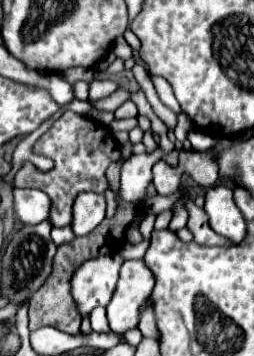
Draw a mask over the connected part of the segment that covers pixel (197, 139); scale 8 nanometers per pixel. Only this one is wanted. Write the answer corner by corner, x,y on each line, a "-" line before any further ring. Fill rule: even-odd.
192,128
188,132
188,140
192,142
194,150
210,150
210,148
214,148
218,144
216,136
212,136
212,134
208,134
208,132
200,130
200,128

